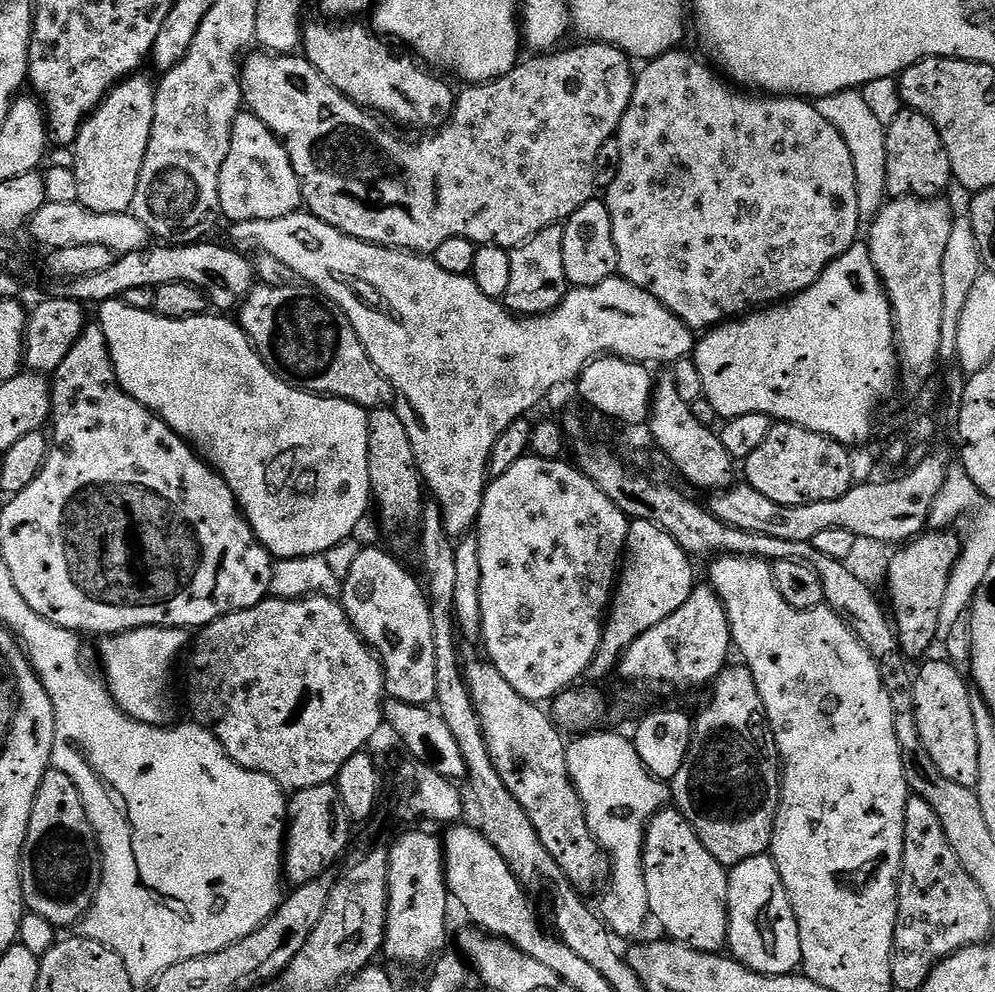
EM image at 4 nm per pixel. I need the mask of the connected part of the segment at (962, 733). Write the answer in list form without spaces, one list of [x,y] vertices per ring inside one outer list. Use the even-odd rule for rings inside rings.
[[[928,658],[923,661],[919,665],[920,673],[917,671],[914,676],[914,683],[912,686],[912,697],[914,698],[914,710],[916,711],[916,721],[918,722],[918,734],[922,734],[922,746],[926,750],[926,754],[930,754],[930,758],[934,758],[934,766],[938,766],[938,770],[942,770],[942,774],[946,774],[946,778],[950,778],[950,782],[958,782],[958,786],[966,786],[967,788],[975,788],[976,783],[978,782],[978,733],[974,730],[974,706],[970,706],[970,698],[972,697],[973,693],[968,689],[969,681],[966,679],[964,681],[964,676],[962,673],[959,672],[958,669],[955,668],[952,664],[947,664],[944,660],[932,660],[933,658]]]

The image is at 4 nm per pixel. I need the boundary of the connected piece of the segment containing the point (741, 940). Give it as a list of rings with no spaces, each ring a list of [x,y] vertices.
[[[771,855],[746,858],[746,862],[738,862],[729,871],[726,948],[731,959],[758,974],[786,976],[801,967],[798,922]]]

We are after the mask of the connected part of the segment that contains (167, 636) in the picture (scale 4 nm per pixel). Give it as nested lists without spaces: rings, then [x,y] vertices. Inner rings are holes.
[[[135,628],[134,630],[130,630],[129,632],[117,632],[114,636],[106,636],[103,637],[99,642],[100,644],[100,660],[104,663],[104,672],[102,671],[103,679],[106,681],[108,685],[108,689],[112,692],[112,697],[114,698],[114,702],[117,704],[119,708],[124,711],[127,716],[130,718],[134,718],[138,722],[142,722],[143,724],[154,724],[157,726],[164,726],[169,723],[168,720],[172,716],[172,663],[176,660],[176,655],[179,654],[180,651],[185,651],[186,645],[189,643],[190,636],[187,631],[183,628]]]

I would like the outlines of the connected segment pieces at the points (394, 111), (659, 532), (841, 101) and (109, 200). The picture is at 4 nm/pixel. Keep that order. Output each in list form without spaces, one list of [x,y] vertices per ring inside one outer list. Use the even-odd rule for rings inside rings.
[[[324,23],[328,24],[303,25],[302,55],[311,62],[314,70],[318,70],[318,74],[322,74],[322,78],[326,78],[326,82],[330,82],[330,86],[334,86],[334,90],[360,108],[379,114],[385,121],[401,124],[396,125],[401,129],[435,130],[447,124],[456,105],[457,93],[452,92],[446,81],[431,76],[428,73],[431,71],[415,55],[395,52],[388,45],[391,43],[377,35],[367,23]]]
[[[632,520],[628,526],[628,543],[618,573],[618,583],[602,624],[600,645],[590,662],[587,679],[600,680],[617,671],[624,651],[658,620],[674,614],[682,606],[686,590],[693,587],[692,564],[687,552],[654,522]]]
[[[851,88],[838,94],[830,94],[815,101],[818,114],[830,122],[838,134],[842,134],[842,142],[846,142],[850,150],[850,158],[854,158],[854,178],[858,182],[858,214],[861,221],[870,222],[884,209],[888,187],[886,186],[886,124],[878,113],[872,109],[870,101],[864,97],[863,91]]]
[[[144,74],[121,80],[108,93],[106,99],[92,111],[92,115],[81,124],[79,132],[76,133],[74,145],[74,151],[76,151],[74,171],[78,182],[78,203],[82,206],[98,214],[122,214],[131,209],[134,194],[138,194],[138,178],[142,174],[142,162],[146,158],[146,150],[154,126],[156,90],[157,85],[153,81],[151,84]]]

